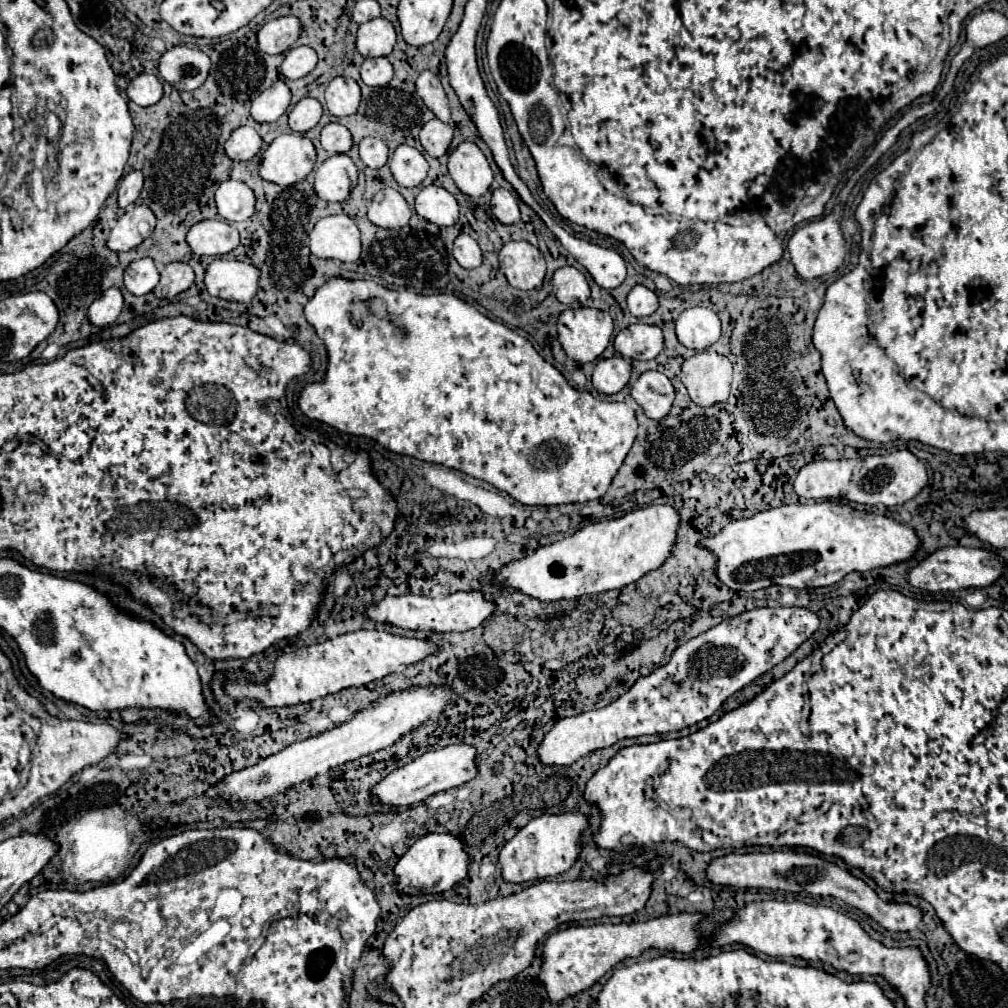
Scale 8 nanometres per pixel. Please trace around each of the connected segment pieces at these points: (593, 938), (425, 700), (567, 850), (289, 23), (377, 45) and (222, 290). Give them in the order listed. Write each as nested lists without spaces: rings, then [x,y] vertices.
[[[669,915],[651,919],[645,923],[619,923],[619,925],[589,925],[589,927],[569,927],[565,931],[553,933],[543,945],[543,967],[539,979],[547,987],[551,1001],[559,1003],[569,995],[575,995],[593,983],[597,983],[613,965],[623,961],[625,957],[639,957],[641,951],[659,947],[673,949],[677,953],[691,953],[697,949],[697,923],[701,915]]]
[[[447,685],[415,687],[415,689],[405,689],[401,693],[381,697],[369,709],[355,713],[355,717],[349,723],[343,723],[317,737],[293,743],[253,767],[227,775],[223,781],[211,787],[207,795],[223,797],[229,801],[261,801],[265,797],[277,795],[281,791],[287,791],[289,787],[295,787],[295,785],[301,785],[303,781],[313,779],[315,775],[327,773],[329,769],[341,763],[375,753],[383,747],[391,747],[397,739],[401,739],[411,729],[419,727],[423,721],[437,717],[451,699],[453,699],[453,693]]]
[[[559,813],[559,815],[541,815],[531,819],[519,833],[505,843],[499,853],[499,865],[503,879],[509,883],[537,881],[545,877],[555,877],[567,871],[579,857],[583,845],[583,833],[589,827],[589,817],[583,813]]]
[[[279,17],[267,21],[259,31],[257,31],[257,43],[263,53],[275,55],[275,53],[285,53],[291,49],[291,45],[297,41],[301,33],[301,23],[297,17]]]
[[[377,17],[359,25],[355,45],[363,57],[381,57],[393,51],[395,37],[393,25],[387,19]]]
[[[219,257],[207,265],[203,281],[213,297],[249,303],[257,291],[259,269],[249,263]]]

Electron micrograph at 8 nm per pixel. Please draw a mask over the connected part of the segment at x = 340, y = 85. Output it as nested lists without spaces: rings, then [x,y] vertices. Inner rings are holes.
[[[335,77],[325,89],[327,109],[335,117],[345,117],[357,111],[361,101],[361,91],[355,79],[349,77]]]

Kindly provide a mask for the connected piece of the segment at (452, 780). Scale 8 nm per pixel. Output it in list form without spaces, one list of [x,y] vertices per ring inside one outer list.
[[[457,743],[457,745],[447,745],[443,749],[429,751],[429,753],[421,755],[419,759],[407,763],[405,767],[395,769],[379,785],[375,785],[371,791],[383,803],[413,805],[413,803],[427,799],[429,795],[435,795],[439,791],[447,791],[451,787],[459,787],[459,785],[467,783],[467,777],[473,779],[477,775],[477,771],[479,771],[477,749],[473,745],[467,745],[467,743]]]

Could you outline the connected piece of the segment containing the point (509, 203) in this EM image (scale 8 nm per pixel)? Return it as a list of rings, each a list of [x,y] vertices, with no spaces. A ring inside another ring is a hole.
[[[499,187],[499,189],[493,191],[491,211],[493,211],[493,215],[495,215],[501,223],[505,223],[505,225],[517,223],[517,221],[521,219],[519,207],[517,207],[517,197],[515,197],[511,191],[503,189],[503,187]]]

